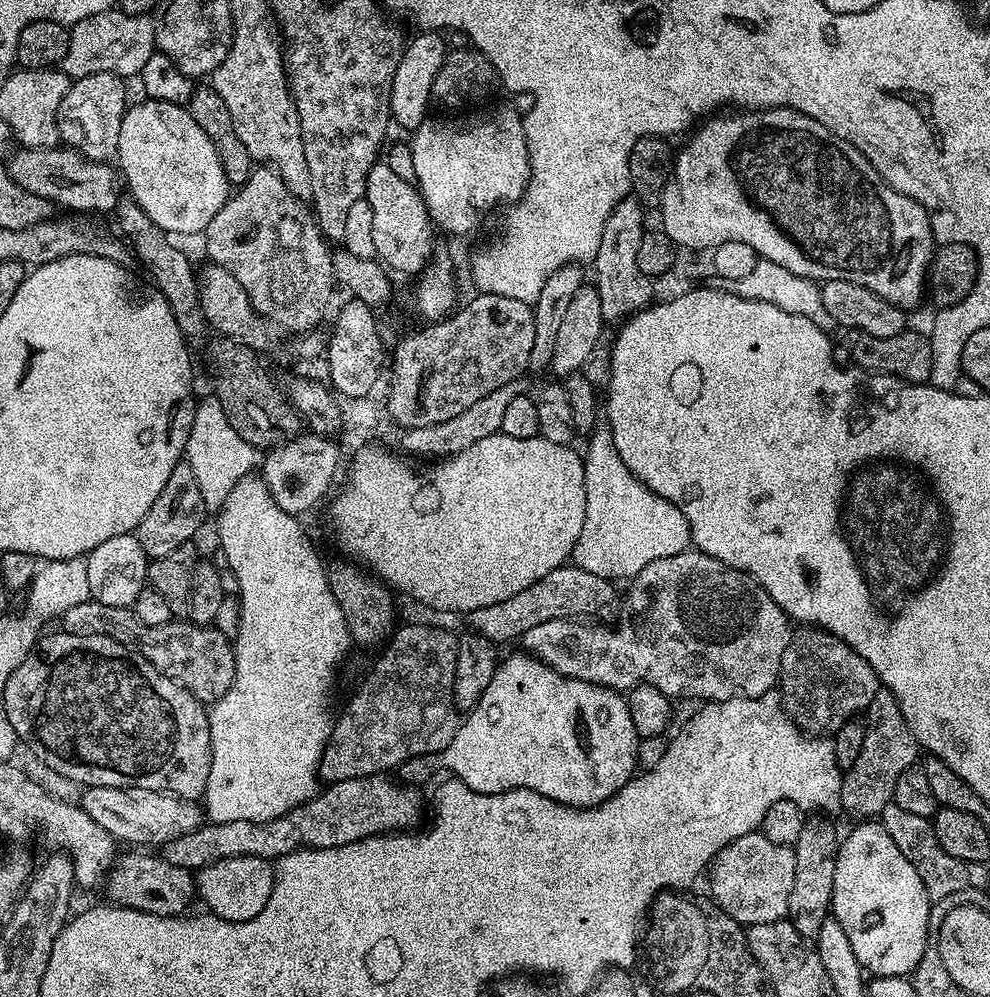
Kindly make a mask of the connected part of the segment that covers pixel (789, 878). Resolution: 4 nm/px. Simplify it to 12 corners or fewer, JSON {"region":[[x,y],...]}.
{"region":[[760,830],[710,865],[719,911],[778,922],[794,890],[795,851]]}

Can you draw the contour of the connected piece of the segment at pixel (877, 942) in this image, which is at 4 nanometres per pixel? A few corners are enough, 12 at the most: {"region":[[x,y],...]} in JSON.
{"region":[[883,824],[839,841],[830,912],[873,977],[930,942],[918,870]]}

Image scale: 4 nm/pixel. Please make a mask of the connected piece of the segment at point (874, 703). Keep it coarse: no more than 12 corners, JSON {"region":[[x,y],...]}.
{"region":[[888,689],[862,721],[840,805],[879,814],[920,747]]}

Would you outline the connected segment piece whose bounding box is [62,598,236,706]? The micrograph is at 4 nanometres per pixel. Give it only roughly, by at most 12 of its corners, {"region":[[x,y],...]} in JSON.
{"region":[[88,599],[63,631],[114,638],[211,706],[236,673],[219,627],[147,628],[131,607]]}

